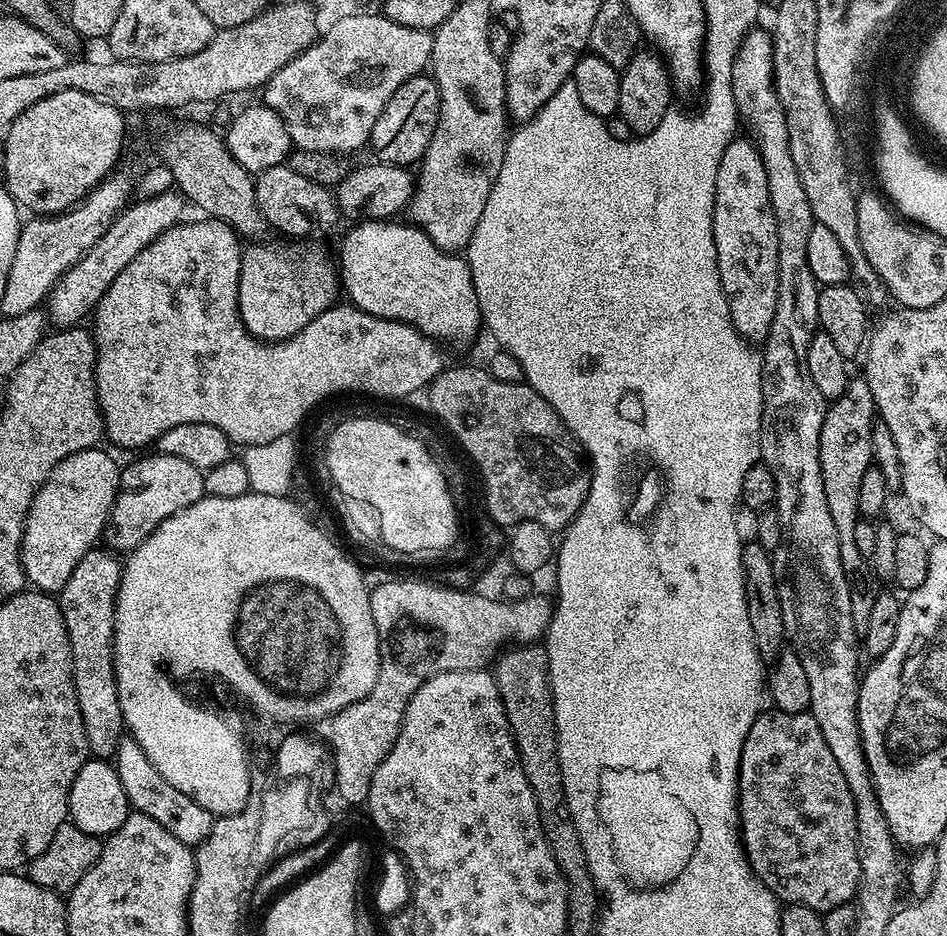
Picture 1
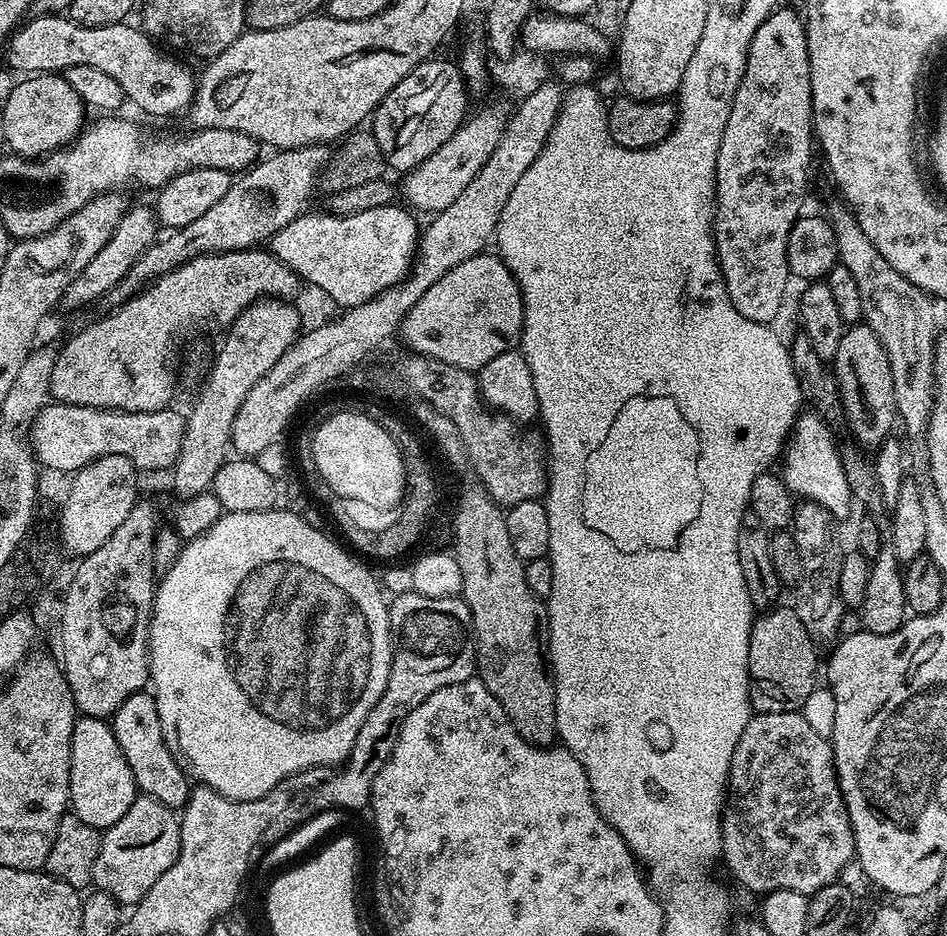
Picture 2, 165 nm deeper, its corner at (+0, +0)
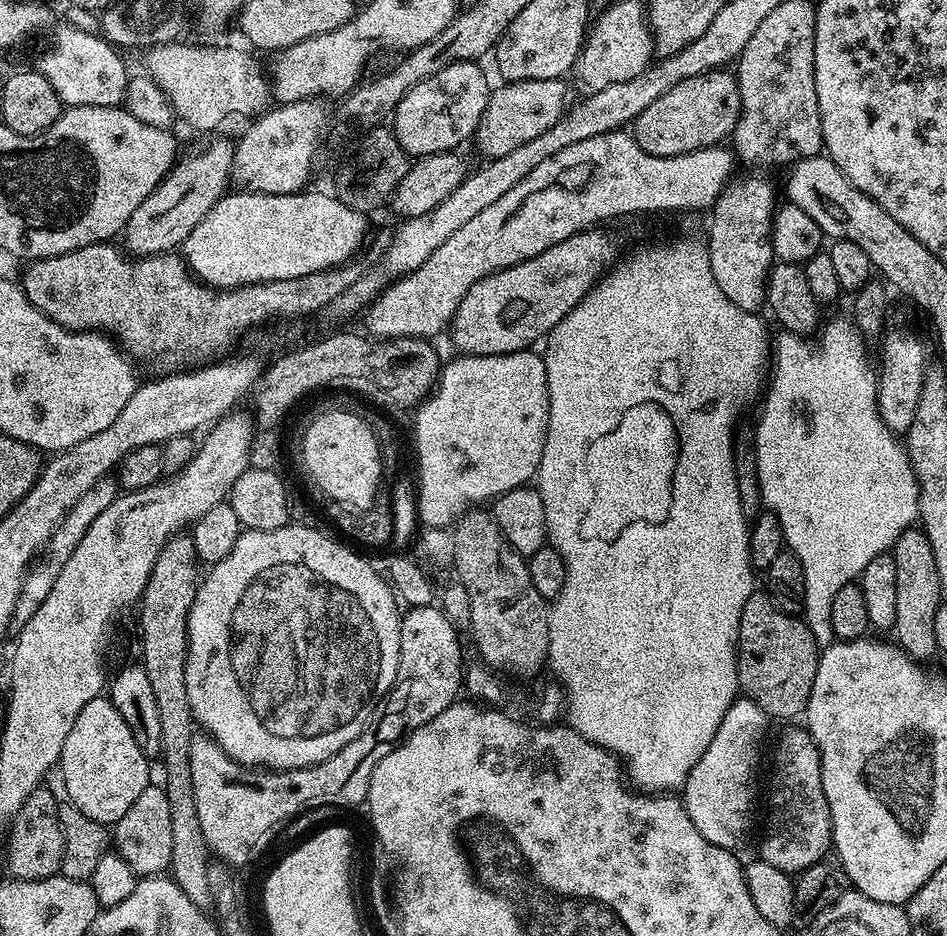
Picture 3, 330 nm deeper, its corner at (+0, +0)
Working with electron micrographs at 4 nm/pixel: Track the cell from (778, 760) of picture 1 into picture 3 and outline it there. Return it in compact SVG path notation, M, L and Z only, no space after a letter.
M807 727L788 728L780 736L780 741L776 744L776 749L772 752L772 781L768 784L768 804L772 809L768 812L768 821L764 824L764 837L760 840L759 859L770 862L770 866L775 866L777 870L789 874L799 874L804 872L808 867L823 861L829 855L832 848L832 819L830 818L830 806L826 802L826 794L822 790L822 766L820 765L820 755L818 754L818 746L814 742L814 738L808 732Z

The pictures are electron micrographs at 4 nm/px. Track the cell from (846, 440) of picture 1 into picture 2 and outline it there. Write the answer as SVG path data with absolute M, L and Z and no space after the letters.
M863 322L845 327L832 369L843 402L844 422L853 434L851 437L863 447L879 447L891 435L890 430L898 415L892 372L882 342L878 342L878 334Z

